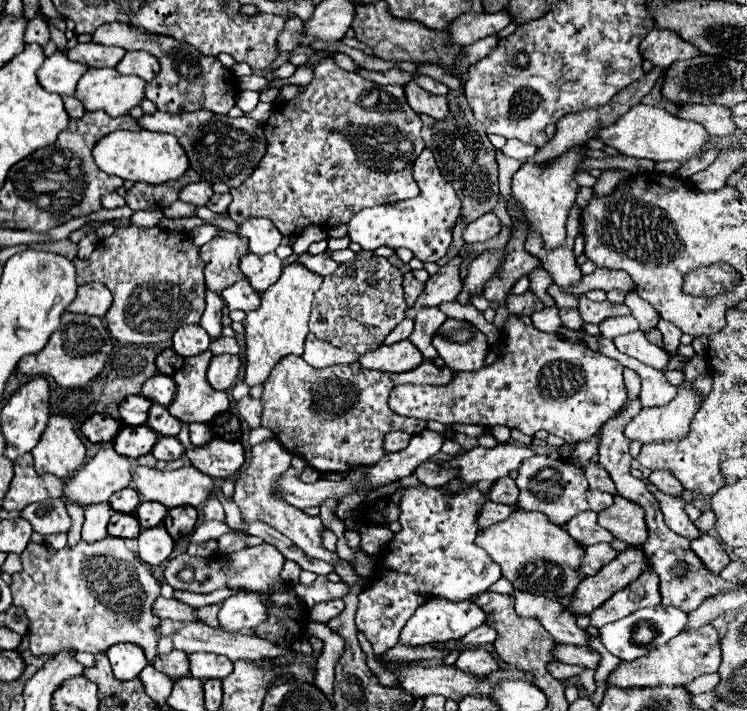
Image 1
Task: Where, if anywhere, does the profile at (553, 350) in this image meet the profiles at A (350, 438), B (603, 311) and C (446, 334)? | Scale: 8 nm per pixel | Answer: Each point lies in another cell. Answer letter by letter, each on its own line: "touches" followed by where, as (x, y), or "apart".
A: touches (417, 384)
B: apart
C: touches (470, 371)

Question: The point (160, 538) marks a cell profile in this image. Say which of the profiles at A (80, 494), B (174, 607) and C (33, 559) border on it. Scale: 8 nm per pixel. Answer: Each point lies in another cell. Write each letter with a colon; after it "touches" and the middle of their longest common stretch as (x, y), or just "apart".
A: apart
B: apart
C: touches (142, 561)

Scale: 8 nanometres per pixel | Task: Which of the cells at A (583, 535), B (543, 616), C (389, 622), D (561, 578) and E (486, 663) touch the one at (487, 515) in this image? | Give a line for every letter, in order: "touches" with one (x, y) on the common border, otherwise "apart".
A: apart
B: apart
C: touches (478, 515)
D: touches (501, 520)
E: apart

